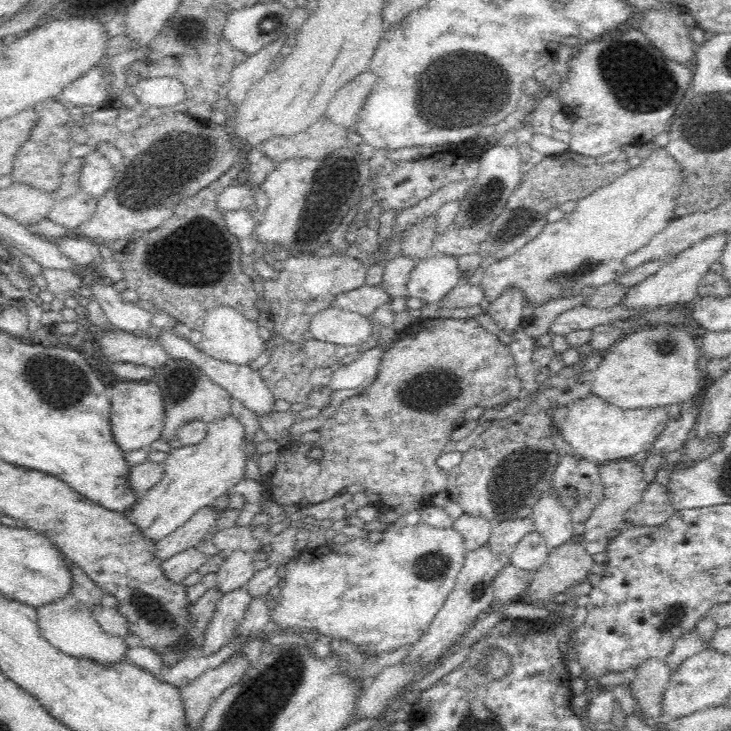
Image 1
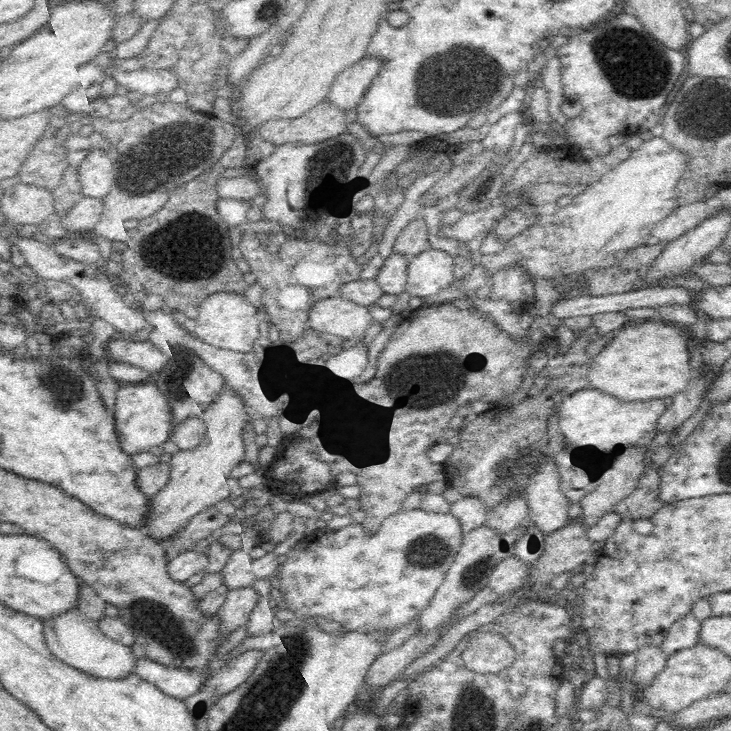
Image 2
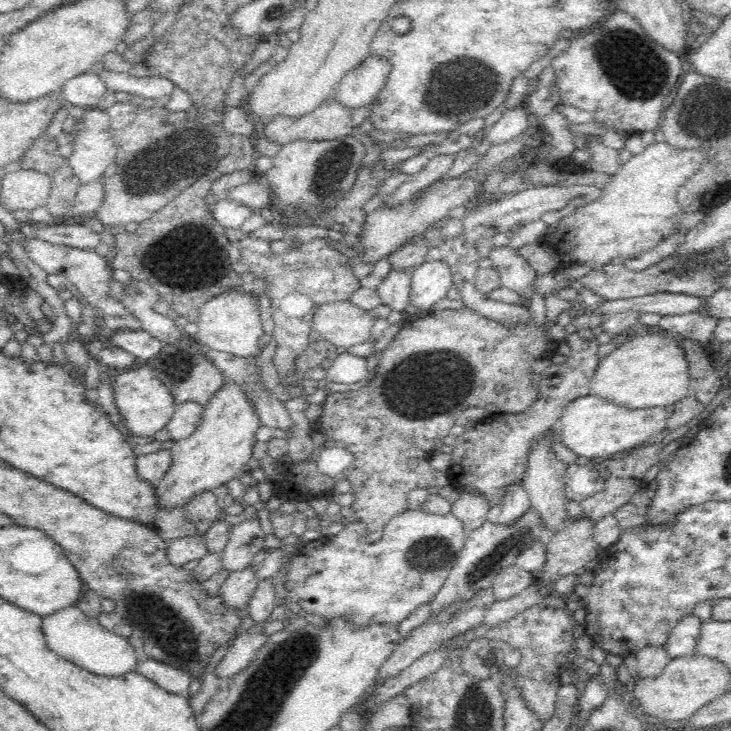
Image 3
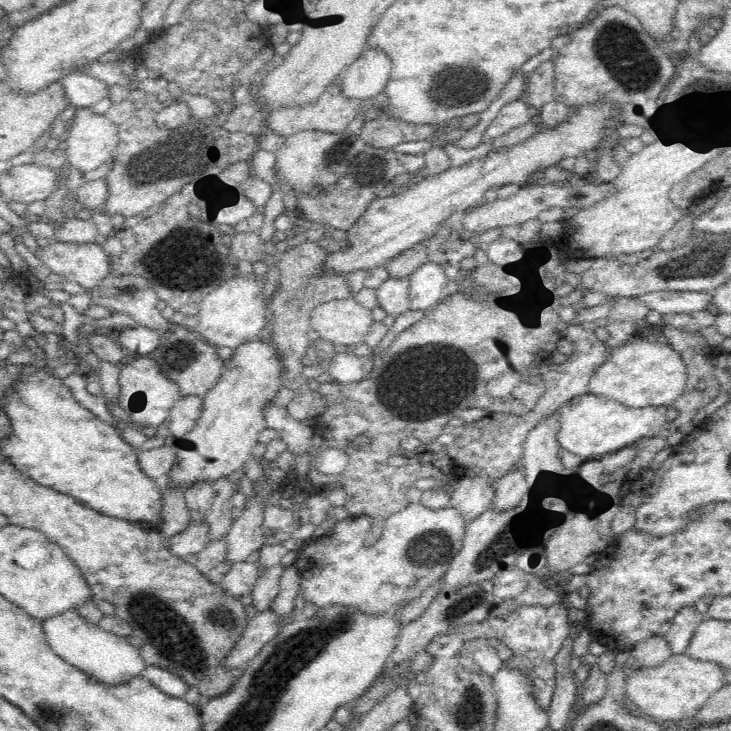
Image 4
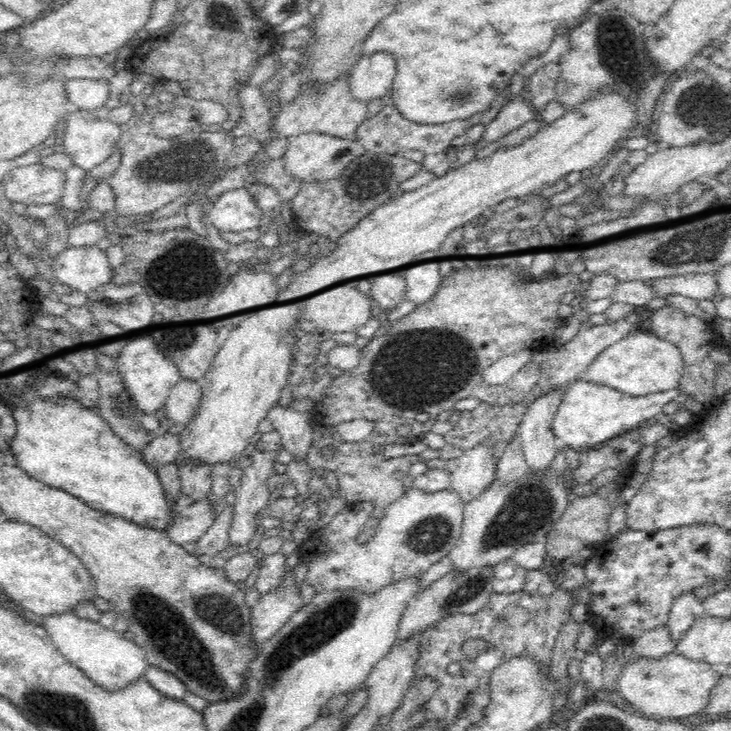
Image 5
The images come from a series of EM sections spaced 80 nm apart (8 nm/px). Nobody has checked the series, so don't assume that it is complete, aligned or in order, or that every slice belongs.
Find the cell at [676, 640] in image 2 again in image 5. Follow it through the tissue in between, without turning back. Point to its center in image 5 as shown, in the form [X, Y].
[686, 609]

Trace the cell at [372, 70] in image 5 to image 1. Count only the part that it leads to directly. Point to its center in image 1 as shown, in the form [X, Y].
[343, 110]

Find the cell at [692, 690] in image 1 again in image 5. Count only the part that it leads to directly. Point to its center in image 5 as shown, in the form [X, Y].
[676, 687]

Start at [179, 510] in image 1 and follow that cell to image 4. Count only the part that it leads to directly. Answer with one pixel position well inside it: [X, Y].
[230, 424]

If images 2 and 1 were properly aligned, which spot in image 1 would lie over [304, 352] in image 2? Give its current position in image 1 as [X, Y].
[307, 360]

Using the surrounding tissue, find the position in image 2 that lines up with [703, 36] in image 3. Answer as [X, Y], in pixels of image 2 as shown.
[700, 28]

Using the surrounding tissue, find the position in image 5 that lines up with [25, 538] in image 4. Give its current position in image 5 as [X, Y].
[24, 532]

